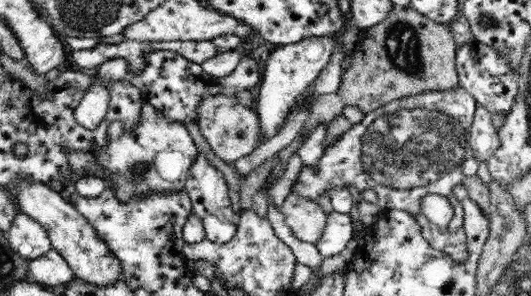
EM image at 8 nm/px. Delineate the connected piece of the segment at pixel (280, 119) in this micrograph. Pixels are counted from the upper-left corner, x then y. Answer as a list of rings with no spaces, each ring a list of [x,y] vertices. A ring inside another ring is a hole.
[[[333,34],[321,37],[306,37],[297,43],[277,46],[266,61],[263,78],[259,85],[259,96],[256,112],[259,114],[259,124],[262,129],[262,143],[277,135],[296,105],[299,94],[320,74],[329,63],[333,53],[335,38]]]

